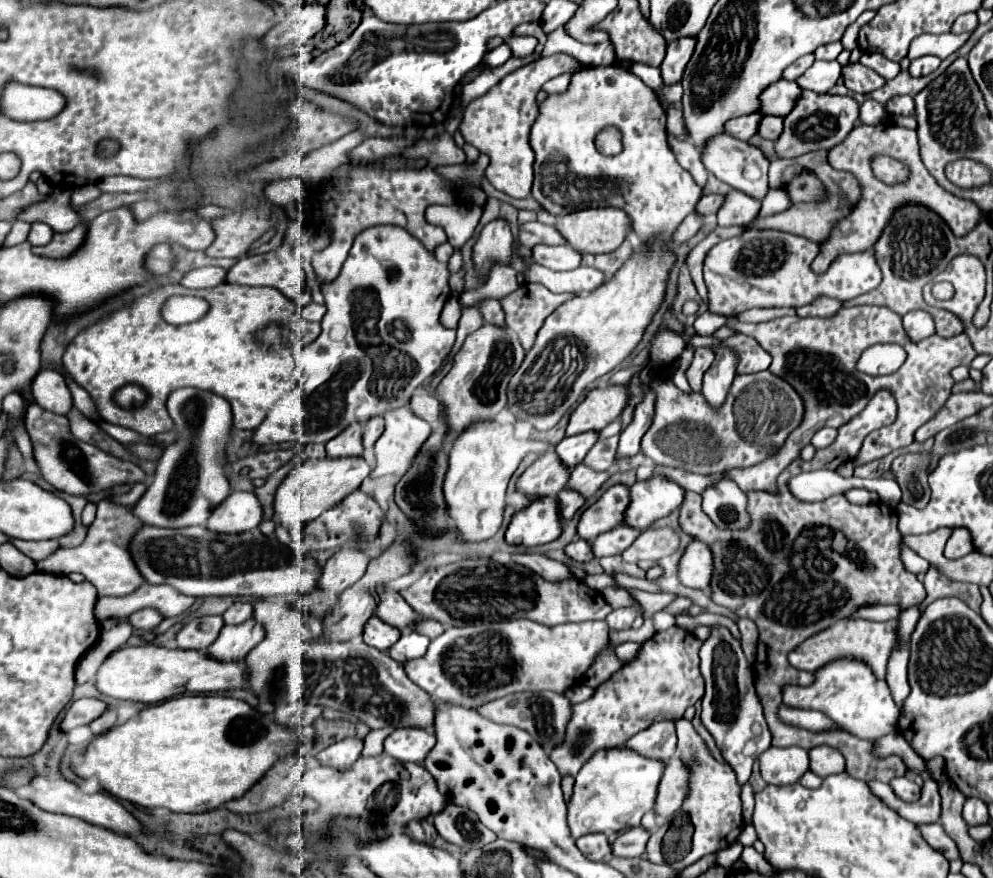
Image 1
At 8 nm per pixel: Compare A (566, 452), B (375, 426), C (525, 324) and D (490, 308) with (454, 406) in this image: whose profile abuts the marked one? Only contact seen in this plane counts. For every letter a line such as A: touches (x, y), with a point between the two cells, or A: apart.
A: apart
B: apart
C: touches (517, 338)
D: touches (494, 324)

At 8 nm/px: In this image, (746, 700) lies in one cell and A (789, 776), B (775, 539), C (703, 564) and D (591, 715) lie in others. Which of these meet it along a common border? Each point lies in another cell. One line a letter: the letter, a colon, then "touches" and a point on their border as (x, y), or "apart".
A: touches (764, 751)
B: touches (761, 704)
C: apart
D: touches (700, 670)

